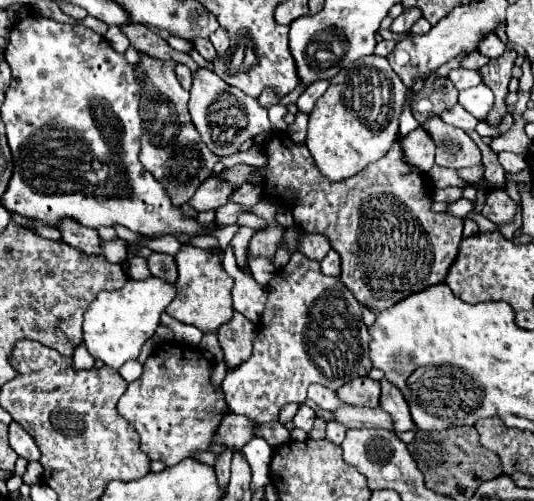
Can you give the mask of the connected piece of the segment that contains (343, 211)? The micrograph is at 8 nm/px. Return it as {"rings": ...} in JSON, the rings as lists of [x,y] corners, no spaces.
{"rings":[[[273,132],[263,150],[267,154],[263,168],[235,164],[217,172],[217,176],[239,188],[251,174],[259,174],[267,198],[283,200],[287,192],[293,194],[295,198],[285,204],[291,208],[295,224],[303,232],[317,232],[329,238],[331,248],[341,256],[341,282],[361,304],[377,312],[403,300],[407,294],[445,282],[459,254],[463,220],[431,210],[431,188],[423,174],[405,162],[401,138],[395,140],[383,160],[369,164],[363,172],[343,182],[323,178],[307,146],[293,142],[287,132]]]}

